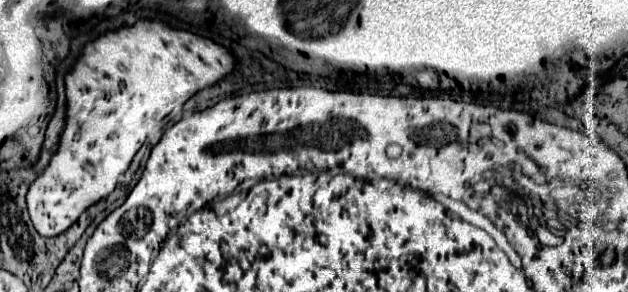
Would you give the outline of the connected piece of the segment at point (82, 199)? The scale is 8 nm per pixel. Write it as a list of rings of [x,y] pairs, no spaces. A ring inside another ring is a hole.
[[[140,18],[140,20],[136,22],[136,26],[122,26],[120,30],[106,32],[106,34],[98,36],[96,40],[84,44],[80,58],[74,62],[72,70],[64,76],[64,86],[66,86],[66,128],[64,128],[62,134],[60,134],[58,150],[52,154],[48,166],[40,172],[40,176],[30,184],[28,194],[26,194],[26,204],[28,204],[30,220],[32,220],[34,228],[38,230],[38,234],[40,234],[40,236],[58,236],[58,234],[66,232],[66,230],[80,218],[80,214],[84,214],[92,204],[100,202],[102,198],[106,198],[106,196],[116,188],[120,176],[128,170],[128,166],[130,166],[134,154],[136,154],[136,152],[140,150],[140,146],[144,144],[148,132],[150,132],[158,122],[162,122],[162,118],[166,118],[168,114],[180,110],[182,104],[188,102],[188,100],[190,100],[194,94],[198,94],[200,90],[210,88],[210,86],[214,86],[216,82],[220,82],[222,78],[226,78],[228,74],[232,74],[232,72],[236,70],[236,66],[238,66],[238,58],[236,58],[236,54],[234,54],[230,48],[226,48],[226,46],[222,46],[220,42],[214,42],[214,40],[210,40],[210,38],[204,38],[204,36],[200,36],[200,34],[192,34],[192,32],[188,32],[188,30],[172,28],[172,26],[168,26],[166,22],[162,22],[162,20],[146,20],[146,18]]]

